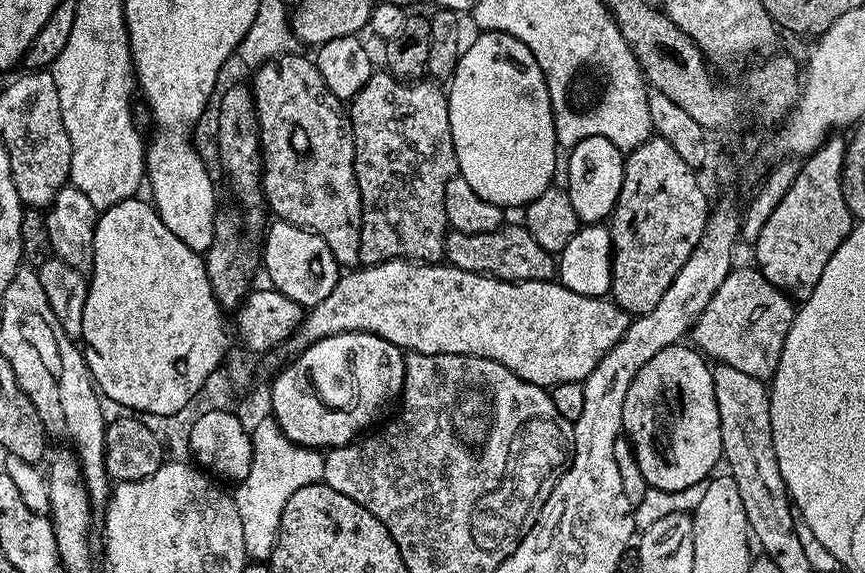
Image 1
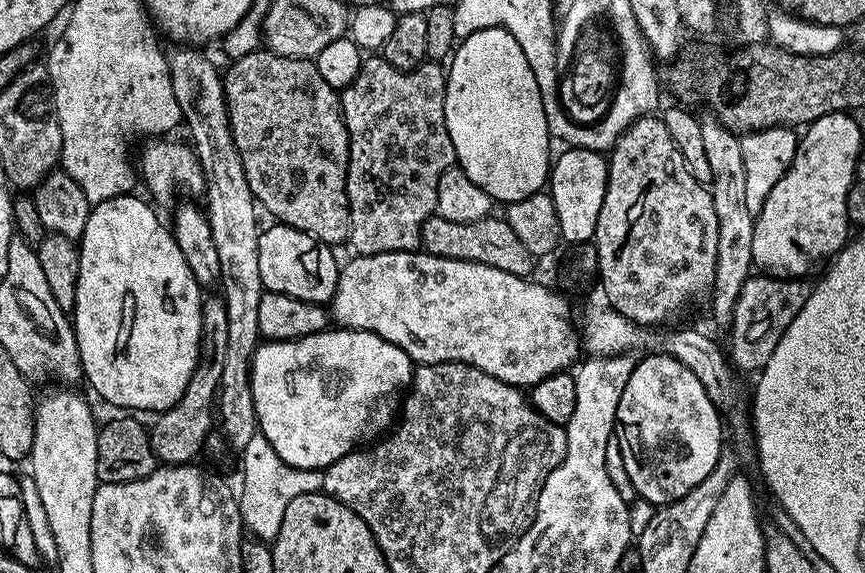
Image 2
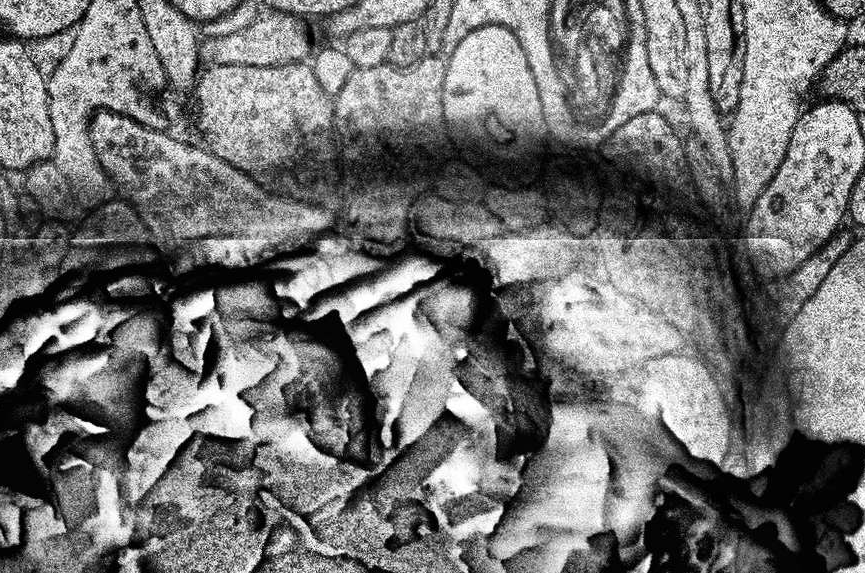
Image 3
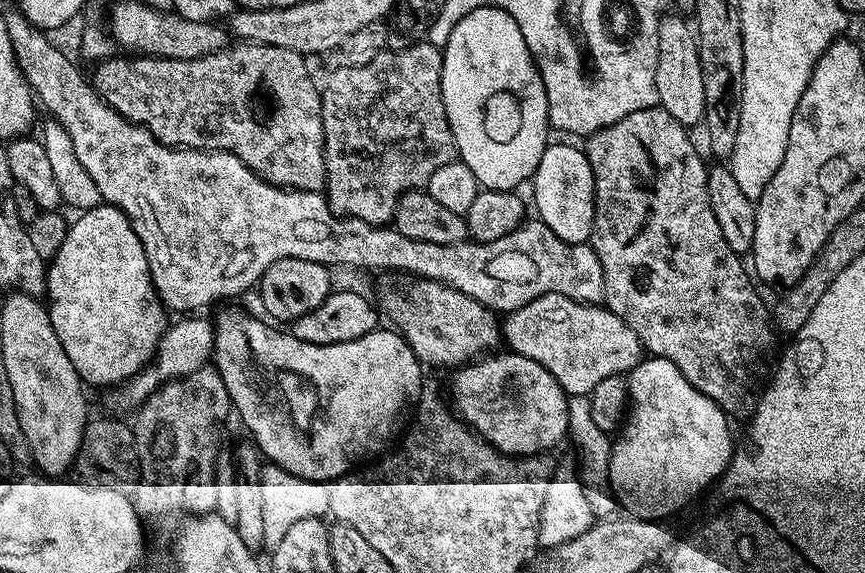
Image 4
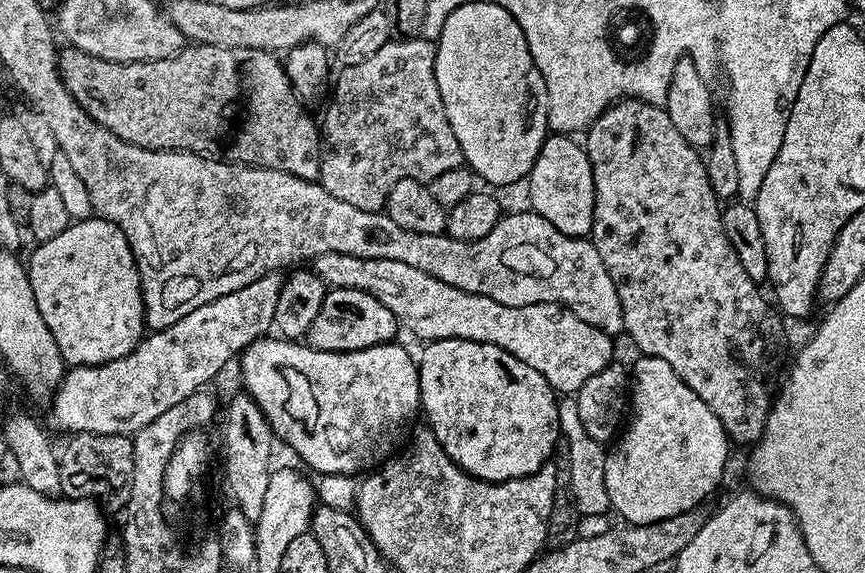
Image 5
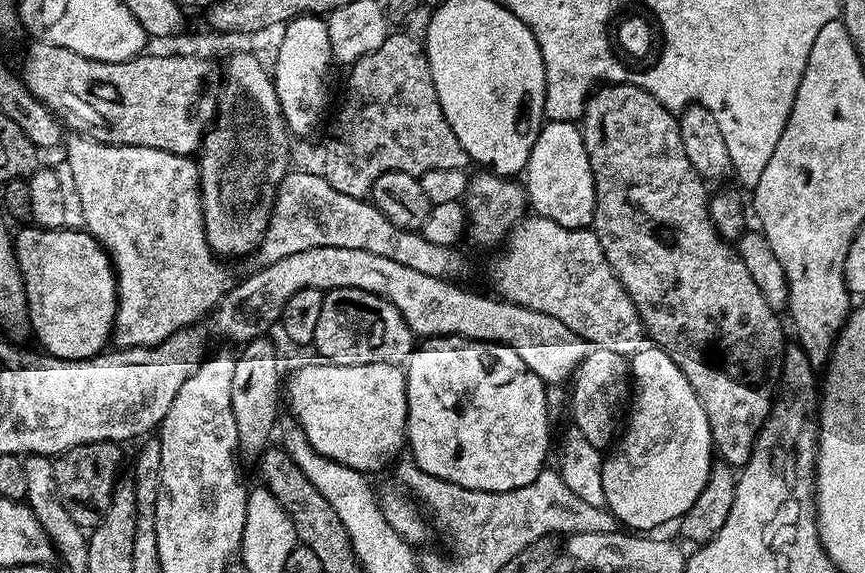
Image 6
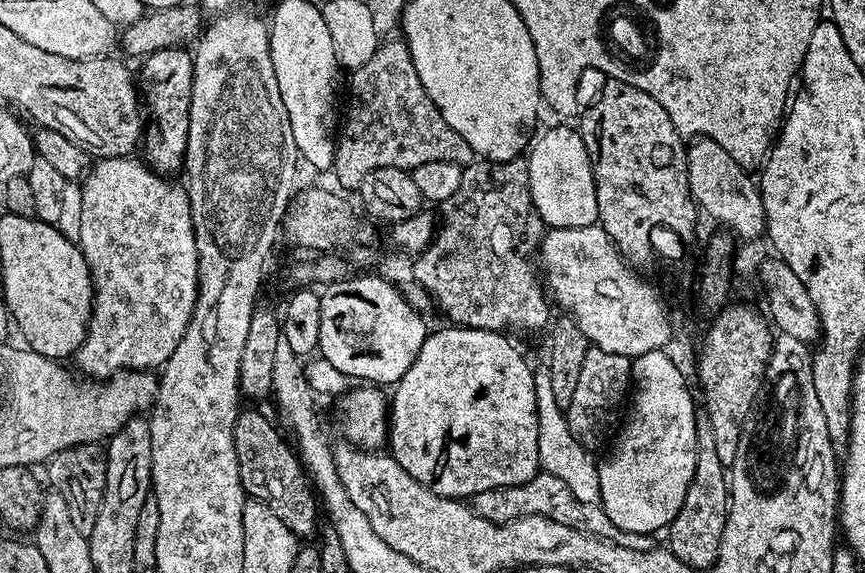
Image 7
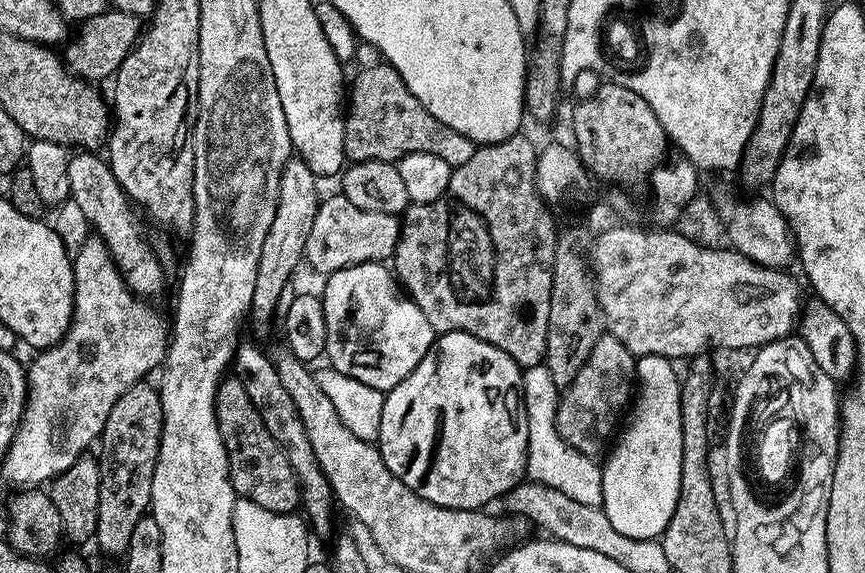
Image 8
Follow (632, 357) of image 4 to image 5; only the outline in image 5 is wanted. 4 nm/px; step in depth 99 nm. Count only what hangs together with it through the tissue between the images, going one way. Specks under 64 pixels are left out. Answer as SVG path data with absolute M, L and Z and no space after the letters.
M322 254L315 257L315 272L323 278L325 285L332 288L345 288L346 290L362 290L366 294L370 294L374 298L378 298L378 302L382 302L382 306L386 306L386 310L390 310L396 316L396 323L401 329L404 328L408 332L413 332L420 339L420 342L431 342L434 340L473 340L479 344L493 344L502 350L506 350L510 354L514 354L514 358L518 358L522 362L526 362L526 366L534 366L534 370L538 370L538 374L542 374L542 378L546 378L546 382L550 382L550 386L556 389L560 394L575 394L579 392L580 387L586 383L594 374L598 374L598 370L602 370L606 365L613 363L612 344L613 337L605 334L602 330L598 330L596 325L586 322L582 318L578 318L578 314L574 314L568 308L563 308L560 304L531 304L530 306L502 306L502 302L494 302L494 298L486 298L482 294L470 294L458 290L454 286L446 286L446 282L438 282L438 278L430 278L430 274L426 274L422 270L414 270L414 266L406 266L406 262L390 262L386 258L358 258L354 254Z

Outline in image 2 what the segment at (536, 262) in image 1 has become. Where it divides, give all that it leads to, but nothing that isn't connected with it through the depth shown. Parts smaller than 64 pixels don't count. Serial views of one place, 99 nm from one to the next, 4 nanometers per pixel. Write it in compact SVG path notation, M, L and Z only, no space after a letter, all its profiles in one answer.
M493 214L474 222L450 222L450 218L434 215L422 226L420 248L438 258L450 258L462 262L478 262L482 266L494 266L515 276L531 277L534 258L518 242L518 234L510 230L507 219Z

